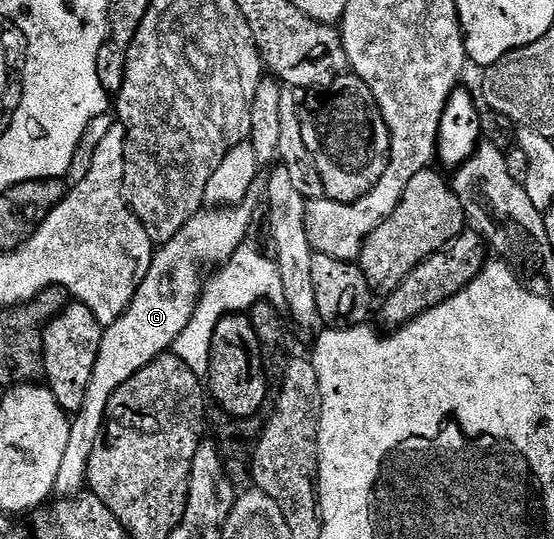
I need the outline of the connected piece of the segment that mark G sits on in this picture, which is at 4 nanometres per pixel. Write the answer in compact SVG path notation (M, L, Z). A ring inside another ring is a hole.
M248 196L236 208L202 209L201 213L191 216L191 220L187 220L187 224L183 224L183 228L170 242L162 242L156 247L151 260L151 268L147 272L143 284L139 284L131 304L125 309L123 316L119 316L119 320L104 327L99 344L99 356L95 360L95 372L91 372L91 384L87 384L83 408L77 411L71 422L67 452L63 452L63 461L57 477L56 493L58 495L62 494L66 500L69 500L80 495L86 489L87 464L91 460L91 452L95 448L95 444L101 438L107 404L111 400L111 396L115 396L117 389L123 384L127 384L127 380L131 380L131 376L135 376L135 372L147 368L147 364L154 362L160 354L172 351L174 349L173 341L184 330L190 329L191 316L195 312L197 301L201 299L203 289L201 273L204 272L205 265L216 267L218 264L226 262L248 239L245 237L248 236L249 225L253 222L253 209L257 206L254 198Z

